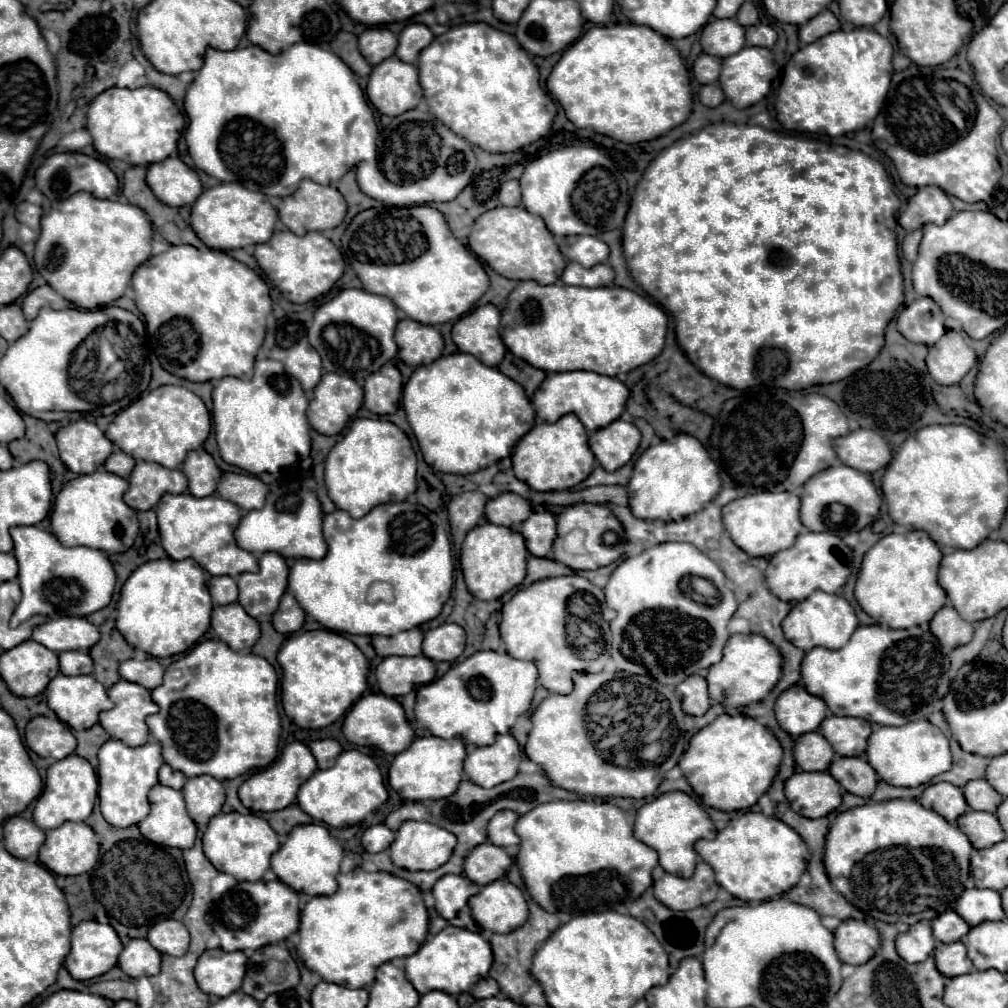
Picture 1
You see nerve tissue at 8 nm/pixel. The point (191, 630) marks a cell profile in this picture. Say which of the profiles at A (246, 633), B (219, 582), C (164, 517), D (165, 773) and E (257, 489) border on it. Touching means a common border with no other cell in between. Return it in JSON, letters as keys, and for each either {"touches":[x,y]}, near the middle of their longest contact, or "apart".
{"A":{"touches":[210,616]},"B":{"touches":[208,591]},"C":{"touches":[192,559]},"D":"apart","E":"apart"}

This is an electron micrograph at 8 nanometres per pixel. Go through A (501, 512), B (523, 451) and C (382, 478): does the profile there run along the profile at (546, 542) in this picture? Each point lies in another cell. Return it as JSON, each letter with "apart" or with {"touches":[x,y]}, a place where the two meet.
{"A":{"touches":[526,519]},"B":"apart","C":"apart"}

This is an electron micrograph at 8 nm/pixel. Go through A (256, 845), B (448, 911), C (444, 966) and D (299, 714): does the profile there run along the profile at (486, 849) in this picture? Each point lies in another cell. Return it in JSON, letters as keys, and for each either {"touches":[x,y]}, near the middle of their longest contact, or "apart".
{"A":"apart","B":{"touches":[471,879]},"C":"apart","D":"apart"}

